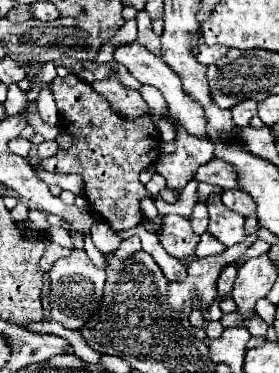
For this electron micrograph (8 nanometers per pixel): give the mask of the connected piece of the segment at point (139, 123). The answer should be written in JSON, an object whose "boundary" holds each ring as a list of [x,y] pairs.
{"boundary":[[[75,74],[55,78],[51,82],[59,116],[67,130],[75,136],[69,150],[59,149],[55,156],[43,160],[43,168],[51,173],[81,174],[85,180],[85,196],[93,212],[111,224],[113,230],[135,228],[143,222],[141,200],[151,198],[139,182],[139,172],[153,166],[159,158],[161,136],[149,116],[127,120],[117,116],[109,102],[101,98],[91,84]]]}

